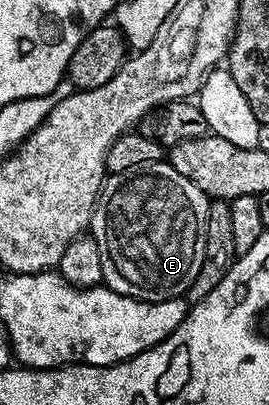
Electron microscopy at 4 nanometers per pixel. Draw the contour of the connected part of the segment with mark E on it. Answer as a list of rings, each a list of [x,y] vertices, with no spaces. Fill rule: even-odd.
[[[168,161],[149,163],[143,167],[132,169],[128,173],[116,173],[110,175],[103,182],[102,191],[98,194],[98,205],[94,209],[92,220],[92,237],[100,249],[100,265],[102,266],[102,283],[112,288],[116,293],[127,295],[133,299],[144,299],[147,303],[155,303],[161,299],[176,299],[185,296],[189,292],[192,281],[196,281],[196,273],[200,273],[200,265],[204,261],[204,225],[208,217],[208,209],[211,200],[188,177],[180,177],[176,169]]]

